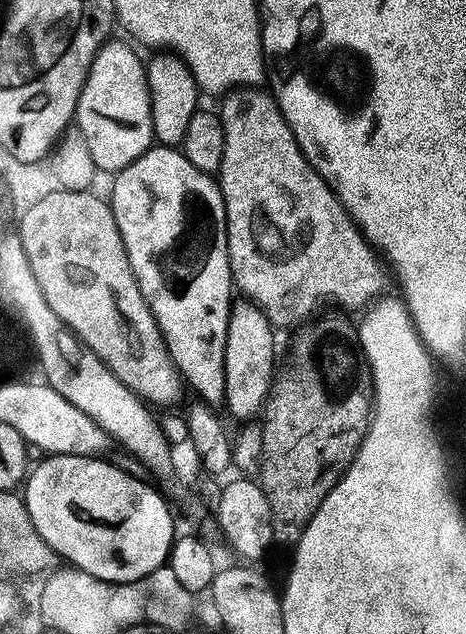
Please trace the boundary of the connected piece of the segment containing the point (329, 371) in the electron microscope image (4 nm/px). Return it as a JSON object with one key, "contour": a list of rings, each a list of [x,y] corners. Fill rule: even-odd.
{"contour":[[[335,315],[339,316],[327,316],[324,320],[312,319],[294,333],[296,336],[291,344],[287,369],[284,370],[283,377],[281,372],[274,381],[261,416],[263,465],[257,481],[263,488],[272,512],[272,534],[276,545],[294,546],[299,543],[303,528],[311,521],[311,515],[321,506],[347,467],[355,461],[355,455],[371,427],[373,385],[371,373],[357,347],[357,328],[354,323],[350,324],[346,320],[346,315]]]}

